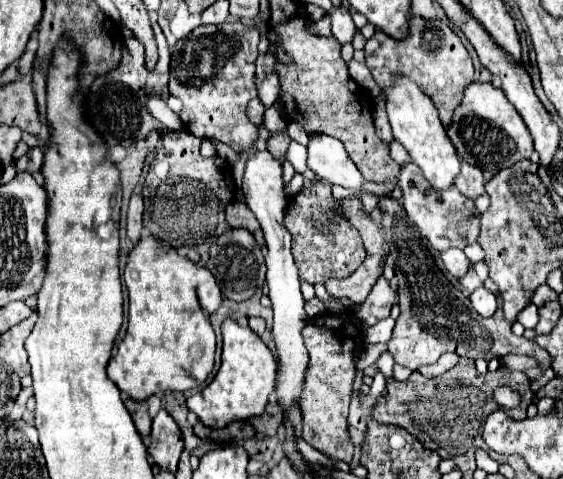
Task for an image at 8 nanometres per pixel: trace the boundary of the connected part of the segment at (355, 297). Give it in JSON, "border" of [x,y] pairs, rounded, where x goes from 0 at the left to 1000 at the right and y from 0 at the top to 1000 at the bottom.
{"border":[[[611,413],[611,418],[600,418],[597,422],[597,438],[622,463],[622,472],[629,472],[639,493],[643,493],[643,505],[647,505],[647,518],[650,518],[650,543],[636,555],[636,564],[629,572],[622,572],[618,580],[611,585],[597,585],[597,580],[586,580],[575,589],[575,601],[579,610],[597,622],[597,626],[622,626],[629,630],[632,639],[639,639],[650,618],[657,614],[661,597],[668,593],[668,585],[679,576],[679,564],[682,564],[682,547],[686,547],[686,514],[682,514],[682,493],[675,484],[675,472],[664,468],[661,459],[650,459],[650,451],[643,451],[643,443],[636,443],[636,422],[629,413]]]}

